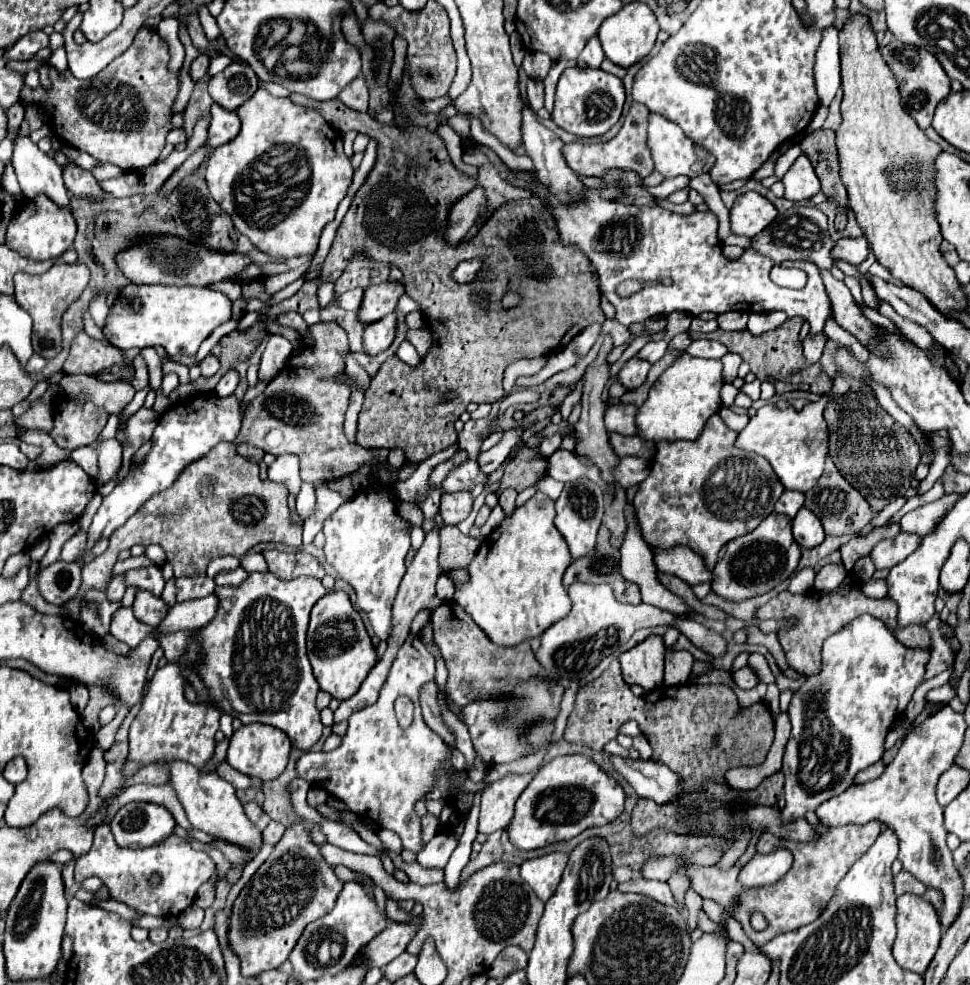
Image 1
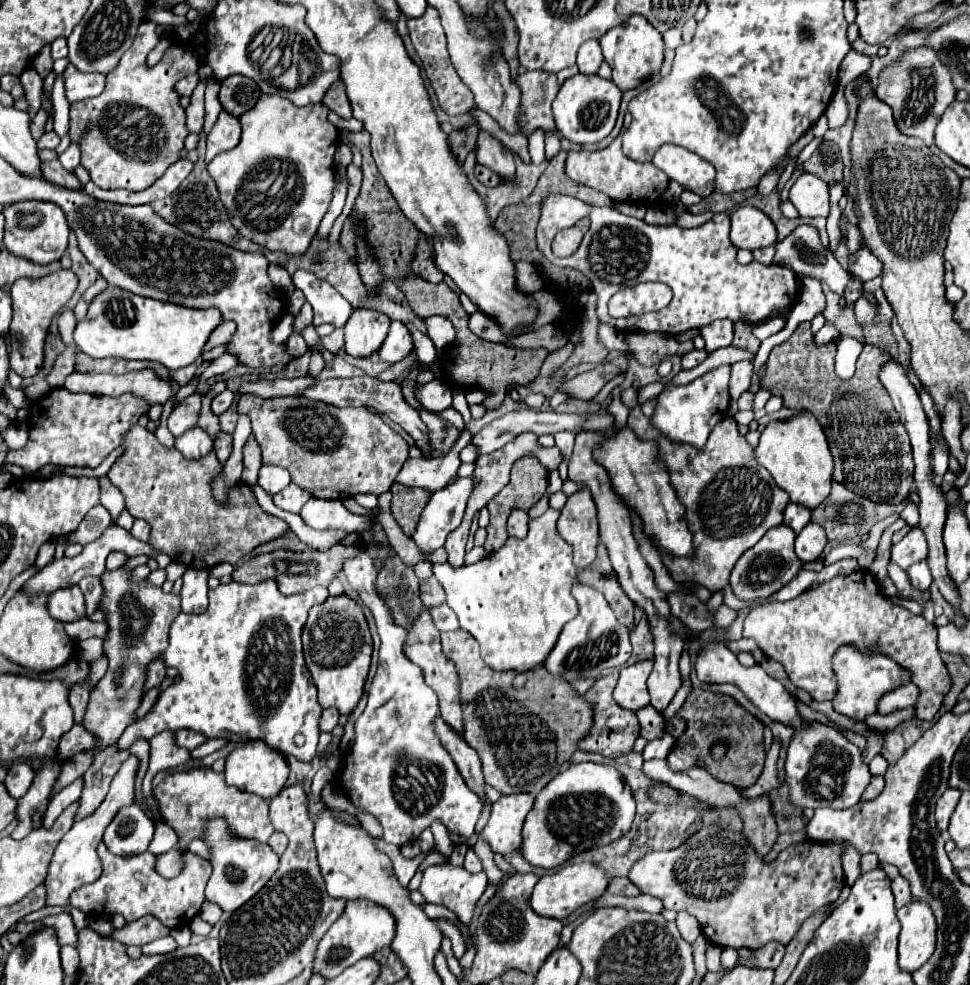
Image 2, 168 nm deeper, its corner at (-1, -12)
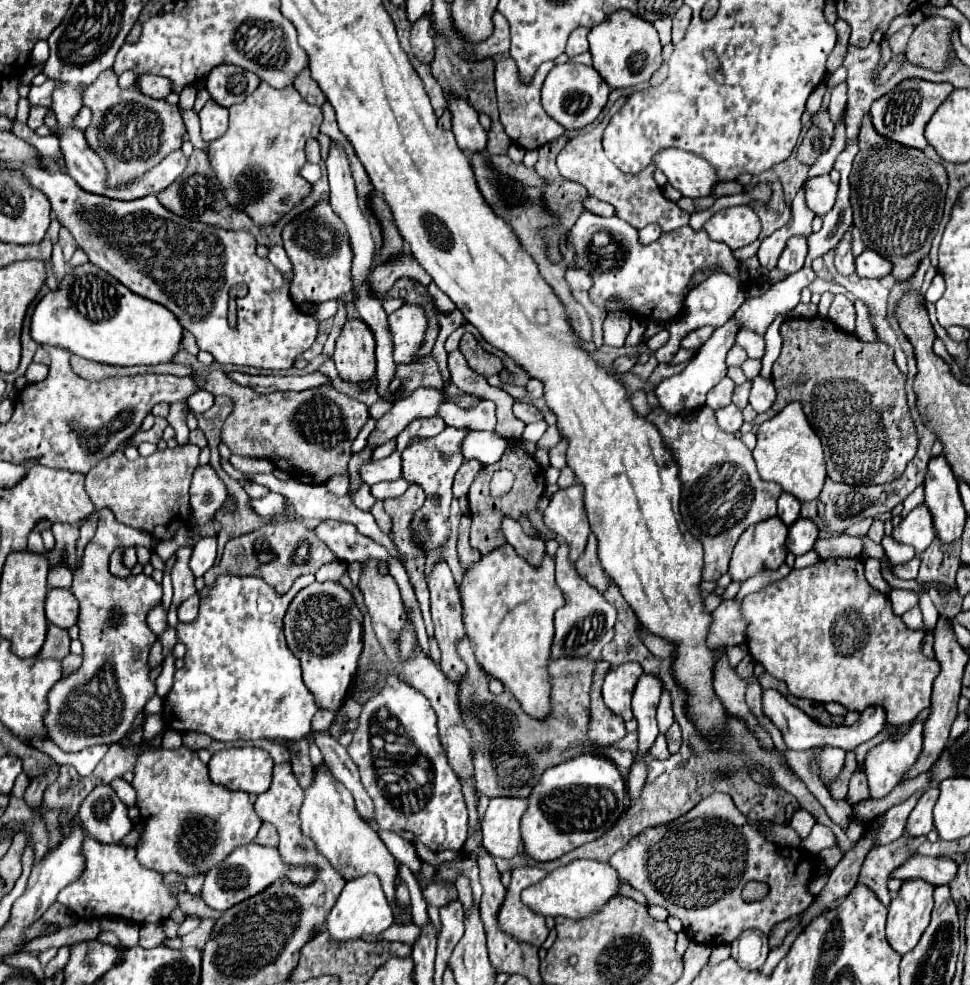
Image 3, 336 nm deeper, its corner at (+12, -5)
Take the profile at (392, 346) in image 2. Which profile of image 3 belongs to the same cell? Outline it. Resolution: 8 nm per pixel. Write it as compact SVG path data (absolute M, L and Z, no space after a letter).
M403 305L387 319L389 331L393 337L393 361L395 363L413 363L415 349L423 341L425 333L425 313L417 305Z

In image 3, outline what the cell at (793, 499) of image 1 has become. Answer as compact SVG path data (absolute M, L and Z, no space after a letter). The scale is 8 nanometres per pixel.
M783 493L781 497L779 497L779 503L777 503L777 507L779 507L779 517L783 519L783 523L789 527L789 525L793 525L795 523L795 519L799 517L799 507L801 507L801 503L795 499L795 497L791 497L789 493Z

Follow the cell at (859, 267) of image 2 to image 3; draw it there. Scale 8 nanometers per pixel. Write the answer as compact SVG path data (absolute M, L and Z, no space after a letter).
M871 249L855 257L855 273L859 277L885 277L889 275L889 271L891 271L891 265L887 263L887 259L883 259Z

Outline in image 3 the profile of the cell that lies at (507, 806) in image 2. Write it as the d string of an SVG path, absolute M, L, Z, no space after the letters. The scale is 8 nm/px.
M493 797L483 817L483 847L493 857L513 857L521 849L519 819L527 807L527 799Z

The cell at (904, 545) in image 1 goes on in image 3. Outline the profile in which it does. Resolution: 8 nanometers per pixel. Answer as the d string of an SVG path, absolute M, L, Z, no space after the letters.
M923 505L915 507L903 521L893 527L893 539L897 543L911 545L915 553L923 553L935 539L933 523L929 519L929 509Z

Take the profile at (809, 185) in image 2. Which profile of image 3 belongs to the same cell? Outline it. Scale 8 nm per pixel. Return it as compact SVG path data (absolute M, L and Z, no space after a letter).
M829 175L823 177L809 177L803 185L805 191L805 203L815 215L825 215L833 203L835 203L835 193L837 185L829 179Z

